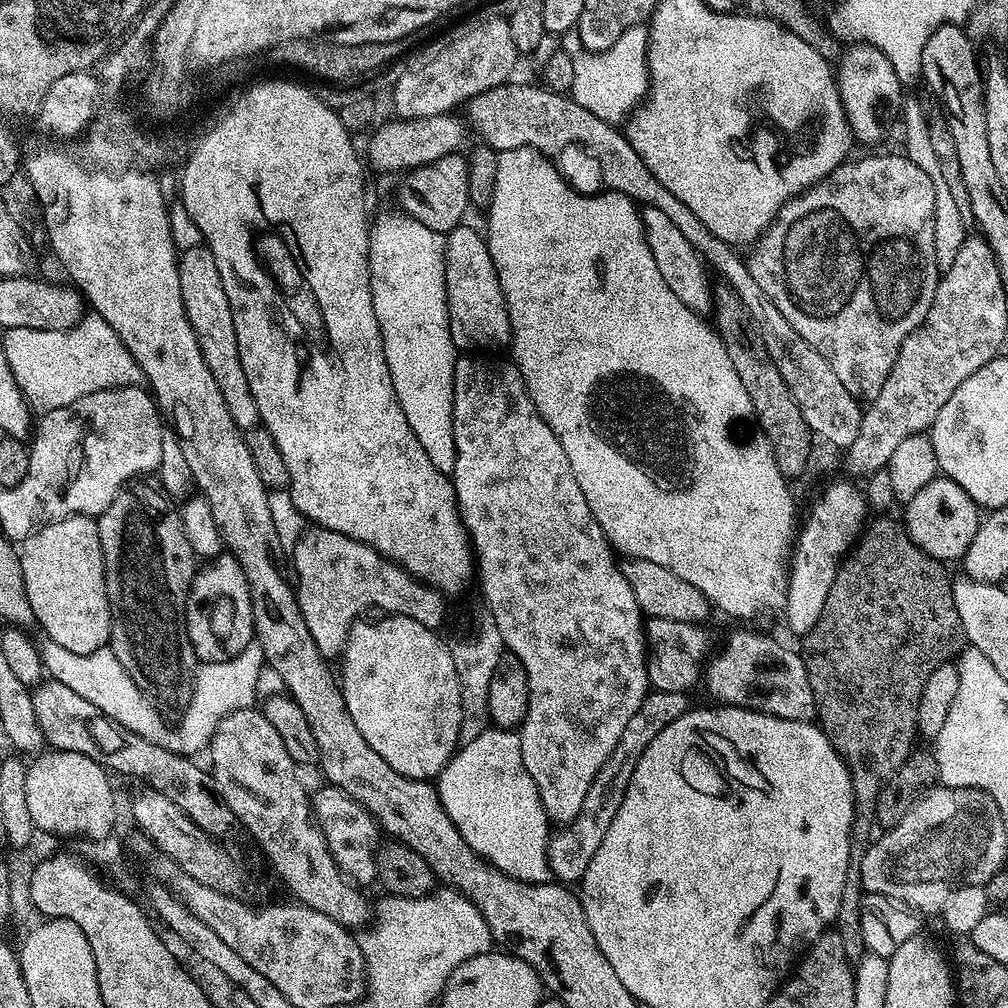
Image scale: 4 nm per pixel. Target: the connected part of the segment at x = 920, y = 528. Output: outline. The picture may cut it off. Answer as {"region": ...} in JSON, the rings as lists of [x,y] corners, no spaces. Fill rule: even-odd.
{"region":[[[947,478],[931,480],[914,498],[906,501],[905,508],[908,509],[902,515],[903,526],[923,552],[941,562],[963,561],[966,550],[970,550],[970,542],[974,542],[974,534],[978,534],[982,512],[962,486]]]}

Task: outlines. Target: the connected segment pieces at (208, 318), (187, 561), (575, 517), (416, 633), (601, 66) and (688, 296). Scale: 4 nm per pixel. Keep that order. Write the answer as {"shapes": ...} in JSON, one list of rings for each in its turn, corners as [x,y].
{"shapes":[[[[206,246],[199,248],[191,248],[185,252],[180,252],[178,256],[178,282],[182,286],[182,302],[186,310],[186,318],[190,322],[190,326],[194,330],[194,338],[198,340],[198,346],[202,352],[202,358],[206,362],[206,366],[210,370],[210,374],[214,376],[214,382],[218,384],[218,390],[222,390],[222,398],[226,401],[226,410],[230,410],[230,418],[234,418],[234,422],[242,430],[257,427],[260,424],[260,415],[258,414],[258,406],[254,406],[254,394],[250,394],[250,382],[246,382],[246,374],[242,371],[242,362],[238,358],[238,338],[234,334],[234,318],[230,314],[230,302],[226,302],[226,290],[222,290],[222,278],[218,274],[218,266],[214,262],[212,251]]],[[[132,482],[121,488],[110,506],[106,506],[104,513],[96,520],[104,555],[104,581],[112,607],[110,647],[138,687],[155,697],[161,705],[184,706],[189,703],[187,700],[192,696],[192,683],[196,680],[192,671],[198,667],[196,651],[186,626],[188,591],[198,571],[198,557],[182,530],[177,505],[159,487],[151,488],[148,484],[140,483],[144,482]]],[[[464,358],[456,361],[456,370],[452,373],[452,441],[456,461],[450,479],[456,492],[460,521],[472,540],[474,568],[478,573],[478,584],[480,580],[480,588],[484,591],[484,600],[488,603],[487,615],[494,618],[504,639],[505,649],[511,655],[517,656],[526,670],[530,686],[528,709],[524,723],[518,729],[522,742],[522,762],[538,786],[538,794],[542,798],[542,806],[549,821],[553,825],[563,826],[578,818],[582,802],[586,802],[586,796],[590,794],[590,786],[598,770],[602,770],[606,758],[610,758],[614,746],[618,746],[626,730],[626,722],[634,718],[634,710],[638,710],[638,706],[642,706],[642,702],[648,697],[650,685],[646,655],[646,620],[638,606],[638,598],[634,598],[634,590],[630,590],[630,582],[626,582],[623,567],[618,560],[616,564],[617,553],[608,543],[602,526],[598,526],[590,506],[586,506],[586,494],[582,494],[582,486],[578,486],[570,470],[570,462],[566,458],[566,450],[562,450],[562,442],[558,442],[554,430],[550,430],[548,423],[538,414],[528,388],[520,376],[519,368],[515,363],[507,363]]],[[[388,614],[380,618],[384,620],[368,619],[372,618],[361,618],[353,626],[342,653],[344,665],[338,668],[346,710],[350,710],[354,726],[362,730],[362,738],[366,738],[374,754],[382,754],[398,774],[411,780],[435,781],[458,751],[460,723],[464,721],[451,647],[444,645],[433,629],[422,626],[414,618]]],[[[644,24],[630,26],[605,52],[585,52],[579,39],[572,38],[566,44],[566,51],[574,62],[574,86],[572,99],[578,102],[582,110],[594,114],[602,122],[620,126],[627,121],[633,111],[640,107],[648,94],[648,29]]],[[[644,208],[642,212],[642,223],[644,226],[644,241],[650,246],[650,254],[654,256],[654,266],[658,266],[658,274],[662,274],[662,282],[674,290],[674,298],[682,302],[691,312],[697,314],[711,313],[714,308],[714,288],[708,285],[706,266],[698,255],[696,248],[686,242],[686,237],[662,210]]]]}

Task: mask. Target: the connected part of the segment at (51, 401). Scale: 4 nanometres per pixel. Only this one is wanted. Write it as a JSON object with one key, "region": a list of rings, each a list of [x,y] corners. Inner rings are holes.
{"region":[[[85,315],[73,328],[66,330],[25,328],[5,331],[3,336],[6,362],[12,367],[29,409],[37,413],[70,406],[70,402],[91,392],[144,384],[142,370],[111,326],[98,315]]]}

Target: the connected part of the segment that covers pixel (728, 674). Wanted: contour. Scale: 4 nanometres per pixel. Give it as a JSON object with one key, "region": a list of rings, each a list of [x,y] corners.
{"region":[[[740,630],[731,634],[724,650],[716,653],[709,659],[702,673],[703,687],[708,687],[708,692],[713,696],[713,701],[724,706],[734,708],[748,708],[752,712],[764,712],[774,718],[787,720],[817,719],[814,690],[810,690],[810,678],[806,674],[806,666],[801,653],[796,653],[784,646],[780,646],[774,639],[756,634],[748,630]]]}

